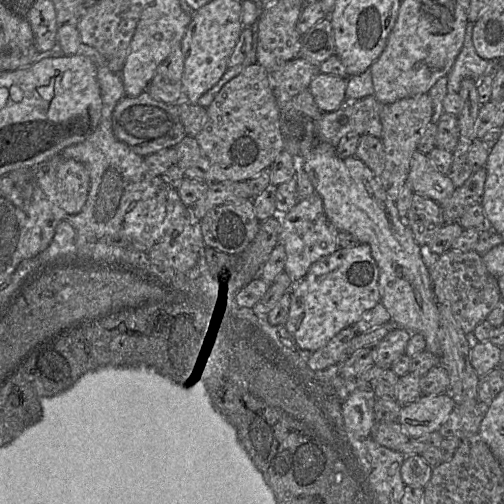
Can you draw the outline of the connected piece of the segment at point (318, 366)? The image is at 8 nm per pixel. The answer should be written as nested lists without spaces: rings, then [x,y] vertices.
[[[347,327],[334,336],[324,347],[313,352],[309,367],[314,371],[326,370],[334,365],[341,365],[347,357],[350,342],[357,335],[353,327]]]

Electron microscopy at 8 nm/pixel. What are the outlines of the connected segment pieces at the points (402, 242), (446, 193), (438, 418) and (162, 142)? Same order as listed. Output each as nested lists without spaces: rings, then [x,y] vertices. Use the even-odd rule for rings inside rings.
[[[303,118],[302,121],[302,139],[300,142],[300,156],[303,158],[303,170],[307,173],[313,188],[314,192],[320,196],[323,202],[323,208],[327,218],[331,221],[331,223],[338,229],[338,231],[346,231],[352,234],[359,243],[366,243],[370,246],[371,255],[375,260],[378,269],[379,269],[379,292],[381,303],[386,307],[389,314],[391,315],[391,322],[405,330],[409,331],[410,333],[419,333],[422,334],[426,340],[426,349],[427,351],[433,353],[434,355],[440,358],[441,363],[441,342],[439,339],[439,328],[440,328],[440,315],[438,309],[438,303],[432,288],[432,280],[430,276],[430,272],[428,270],[427,265],[424,262],[424,259],[421,254],[420,245],[415,241],[413,233],[411,229],[406,225],[405,220],[401,220],[398,210],[396,208],[395,202],[393,202],[389,197],[386,195],[382,185],[380,183],[379,177],[374,176],[373,172],[367,167],[360,159],[355,156],[349,156],[347,158],[340,158],[335,150],[335,147],[327,142],[320,141],[314,135],[314,124],[313,120],[310,118]]]
[[[418,150],[411,158],[408,182],[414,193],[432,199],[438,204],[448,199],[455,190],[451,179],[439,173],[428,156]]]
[[[449,393],[420,396],[417,401],[403,405],[398,422],[412,438],[439,431],[456,403]]]
[[[148,91],[136,97],[125,96],[117,103],[112,113],[112,128],[116,138],[141,157],[174,148],[186,136],[178,104],[157,101]]]

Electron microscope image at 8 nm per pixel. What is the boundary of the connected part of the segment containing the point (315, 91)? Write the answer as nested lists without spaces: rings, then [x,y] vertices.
[[[318,72],[311,80],[309,91],[322,112],[333,112],[345,101],[347,79]]]

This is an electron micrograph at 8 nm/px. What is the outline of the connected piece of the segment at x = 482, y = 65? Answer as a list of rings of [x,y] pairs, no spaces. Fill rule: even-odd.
[[[467,23],[463,46],[447,74],[448,93],[458,93],[461,82],[465,78],[471,78],[478,82],[484,74],[494,71],[494,62],[481,58],[475,50],[472,39],[473,27],[474,23]]]

